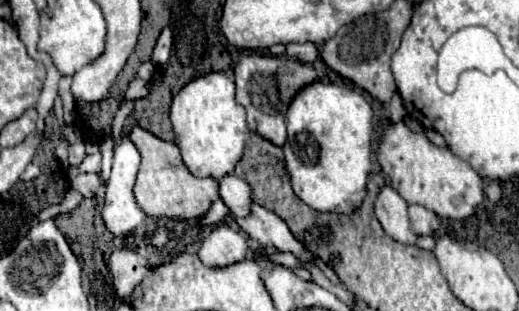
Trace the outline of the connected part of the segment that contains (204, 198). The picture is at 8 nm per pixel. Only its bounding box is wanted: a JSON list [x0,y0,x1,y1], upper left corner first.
[130,126,218,222]

